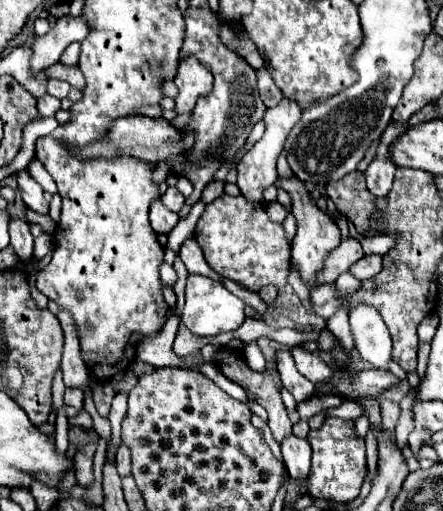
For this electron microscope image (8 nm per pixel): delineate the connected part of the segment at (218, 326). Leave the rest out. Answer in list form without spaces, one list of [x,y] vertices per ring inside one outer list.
[[[189,274],[185,284],[185,306],[181,312],[183,324],[195,336],[217,336],[221,332],[237,330],[245,320],[245,304],[235,294],[231,294],[221,282],[215,282],[201,274]]]

